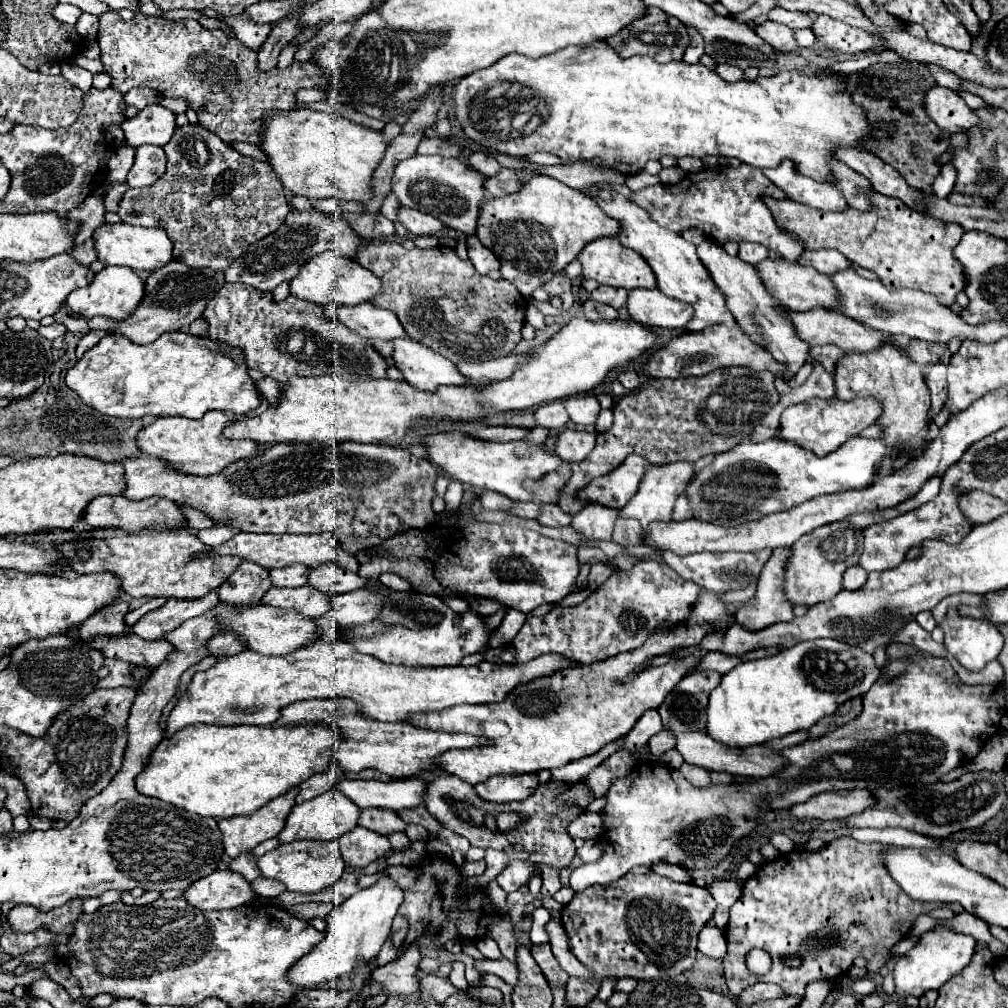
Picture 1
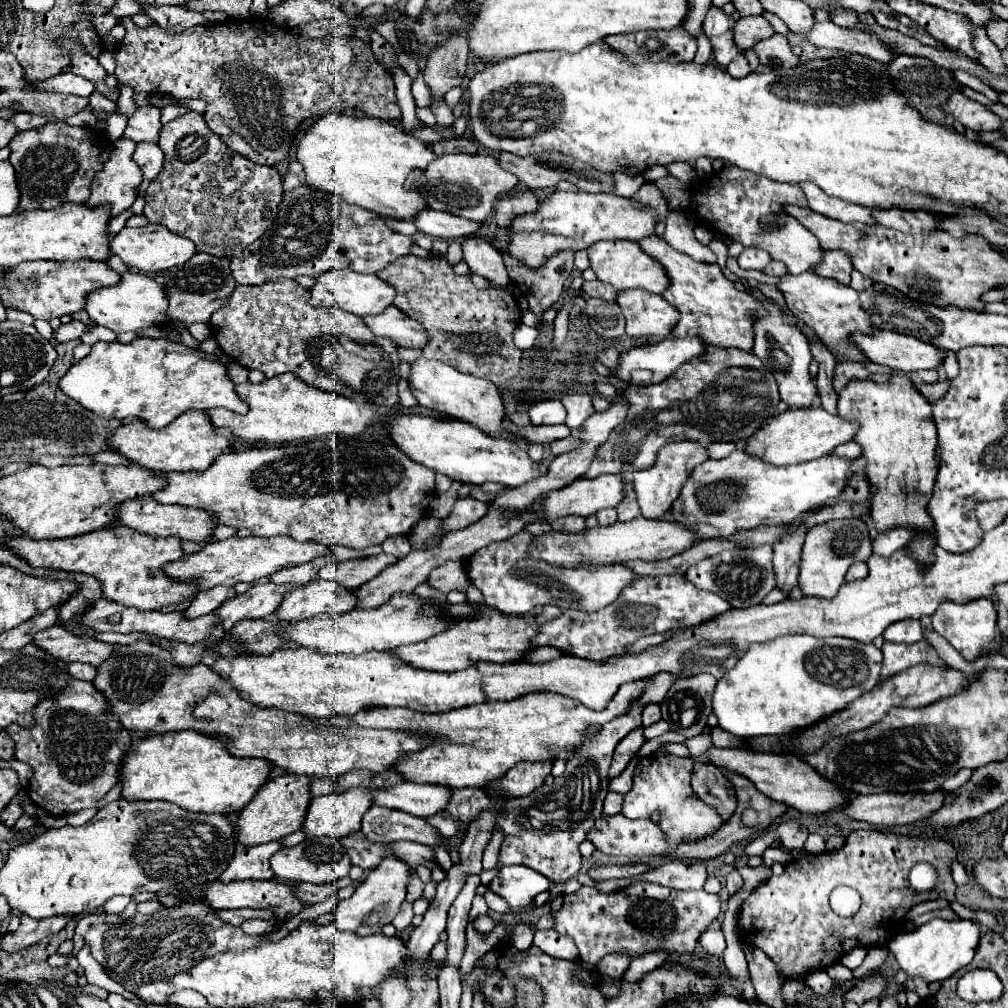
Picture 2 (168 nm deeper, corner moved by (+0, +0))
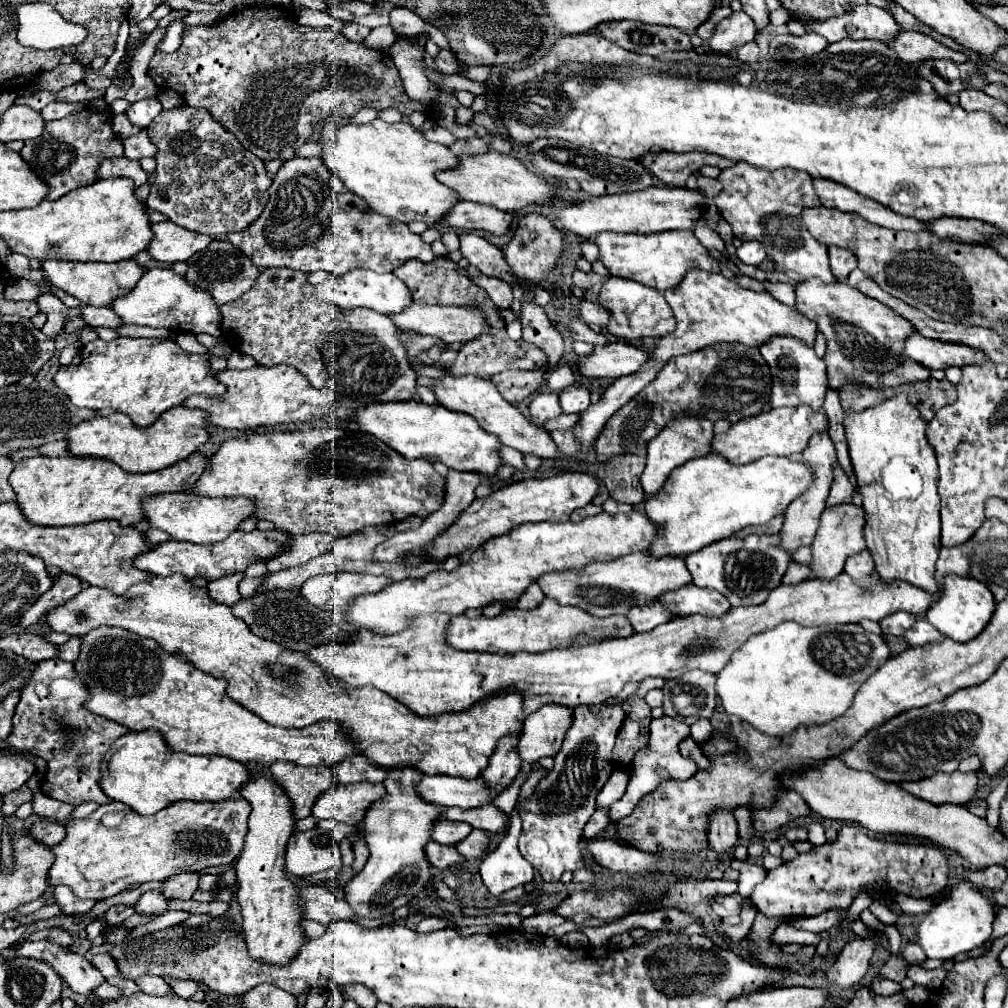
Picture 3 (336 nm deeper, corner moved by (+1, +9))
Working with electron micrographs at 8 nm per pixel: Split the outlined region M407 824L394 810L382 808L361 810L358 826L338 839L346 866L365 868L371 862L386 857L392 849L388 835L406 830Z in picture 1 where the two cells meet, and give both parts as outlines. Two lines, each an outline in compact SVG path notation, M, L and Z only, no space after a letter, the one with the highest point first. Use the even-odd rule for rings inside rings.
M364 808L361 810L358 825L383 836L404 831L408 823L397 816L396 811L382 808Z
M360 825L341 835L338 843L346 866L351 868L365 868L371 862L386 857L392 849L388 836L377 834Z

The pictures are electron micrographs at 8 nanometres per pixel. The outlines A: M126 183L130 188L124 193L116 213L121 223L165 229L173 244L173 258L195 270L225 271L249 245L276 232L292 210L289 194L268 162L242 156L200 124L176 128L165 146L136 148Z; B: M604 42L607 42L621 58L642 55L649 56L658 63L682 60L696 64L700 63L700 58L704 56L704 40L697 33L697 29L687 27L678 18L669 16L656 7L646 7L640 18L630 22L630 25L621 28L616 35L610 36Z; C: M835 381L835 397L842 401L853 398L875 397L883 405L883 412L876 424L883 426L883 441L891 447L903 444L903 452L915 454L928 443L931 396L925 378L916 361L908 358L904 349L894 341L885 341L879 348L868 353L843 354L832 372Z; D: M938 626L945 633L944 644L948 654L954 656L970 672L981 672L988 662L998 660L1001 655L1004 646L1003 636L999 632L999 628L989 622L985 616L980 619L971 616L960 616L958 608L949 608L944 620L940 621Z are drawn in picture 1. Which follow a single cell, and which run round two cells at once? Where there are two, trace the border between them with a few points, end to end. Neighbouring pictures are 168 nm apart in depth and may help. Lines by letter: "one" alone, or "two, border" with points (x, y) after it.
A: two, border (162, 146), (166, 157), (163, 173), (148, 186), (130, 188)
B: two, border (688, 27), (687, 31), (690, 40), (681, 56), (682, 59)
C: one
D: one

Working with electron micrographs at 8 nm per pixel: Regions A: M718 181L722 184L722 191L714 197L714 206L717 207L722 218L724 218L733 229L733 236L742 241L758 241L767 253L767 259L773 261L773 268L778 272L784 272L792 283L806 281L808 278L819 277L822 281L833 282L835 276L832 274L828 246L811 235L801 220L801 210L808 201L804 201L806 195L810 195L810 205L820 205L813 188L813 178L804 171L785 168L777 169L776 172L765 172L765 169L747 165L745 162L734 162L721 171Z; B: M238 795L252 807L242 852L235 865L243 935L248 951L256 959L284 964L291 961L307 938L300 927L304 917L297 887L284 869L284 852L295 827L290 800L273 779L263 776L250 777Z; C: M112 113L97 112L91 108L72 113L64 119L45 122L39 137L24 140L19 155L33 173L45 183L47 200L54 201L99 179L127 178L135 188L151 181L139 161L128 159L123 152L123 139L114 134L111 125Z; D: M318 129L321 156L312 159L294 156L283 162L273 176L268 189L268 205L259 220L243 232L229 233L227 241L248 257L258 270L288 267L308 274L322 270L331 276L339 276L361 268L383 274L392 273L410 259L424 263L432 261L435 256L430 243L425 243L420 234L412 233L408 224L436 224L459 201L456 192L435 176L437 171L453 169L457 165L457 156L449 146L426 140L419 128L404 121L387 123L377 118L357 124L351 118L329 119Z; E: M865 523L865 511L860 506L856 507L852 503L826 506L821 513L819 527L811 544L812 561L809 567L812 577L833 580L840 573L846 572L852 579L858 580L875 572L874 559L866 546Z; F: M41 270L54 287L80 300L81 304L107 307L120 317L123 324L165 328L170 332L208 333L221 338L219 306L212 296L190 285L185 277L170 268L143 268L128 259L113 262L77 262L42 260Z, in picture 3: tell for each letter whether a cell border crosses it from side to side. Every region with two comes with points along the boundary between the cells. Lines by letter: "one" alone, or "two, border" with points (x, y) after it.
A: one
B: one
C: two, border (123, 156), (104, 158), (96, 167), (95, 175), (97, 179)
D: two, border (321, 156), (320, 159), (342, 184), (357, 194), (372, 209), (407, 224)
E: two, border (866, 548), (852, 554), (845, 561), (844, 571)
F: two, border (144, 270), (135, 284), (120, 296), (115, 296), (108, 303), (109, 305)

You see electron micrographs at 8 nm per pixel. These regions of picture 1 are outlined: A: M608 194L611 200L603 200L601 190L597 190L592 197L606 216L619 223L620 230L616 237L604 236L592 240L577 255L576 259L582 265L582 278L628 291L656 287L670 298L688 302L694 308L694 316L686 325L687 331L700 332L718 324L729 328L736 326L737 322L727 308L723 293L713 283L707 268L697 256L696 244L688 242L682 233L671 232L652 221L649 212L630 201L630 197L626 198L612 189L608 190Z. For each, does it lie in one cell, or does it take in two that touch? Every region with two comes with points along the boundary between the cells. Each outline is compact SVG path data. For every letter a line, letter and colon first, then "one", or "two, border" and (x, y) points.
A: two, border (616, 236), (616, 239), (622, 245), (634, 249), (646, 261), (654, 274), (656, 287)

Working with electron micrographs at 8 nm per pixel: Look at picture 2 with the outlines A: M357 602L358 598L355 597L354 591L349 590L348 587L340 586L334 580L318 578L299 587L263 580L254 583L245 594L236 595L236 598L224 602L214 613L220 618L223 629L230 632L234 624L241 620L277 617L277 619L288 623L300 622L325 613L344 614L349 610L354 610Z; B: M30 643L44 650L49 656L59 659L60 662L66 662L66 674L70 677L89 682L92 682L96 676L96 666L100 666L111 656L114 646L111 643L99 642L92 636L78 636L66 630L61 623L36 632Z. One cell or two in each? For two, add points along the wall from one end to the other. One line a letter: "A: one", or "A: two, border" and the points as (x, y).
A: two, border (297, 587), (292, 589), (281, 600), (273, 612), (273, 616)
B: two, border (66, 663), (80, 661), (88, 662), (95, 666)

